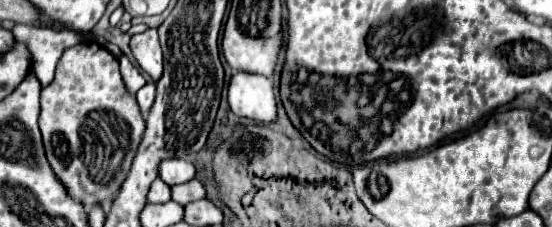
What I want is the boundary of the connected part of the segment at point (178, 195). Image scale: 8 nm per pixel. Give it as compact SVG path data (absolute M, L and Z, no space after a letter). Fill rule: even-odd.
M198 180L172 186L172 200L182 206L196 202L196 200L202 200L202 198L206 198L206 190L204 190L202 182L198 182Z

